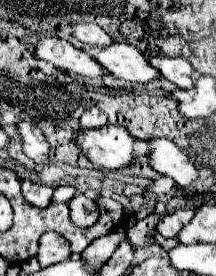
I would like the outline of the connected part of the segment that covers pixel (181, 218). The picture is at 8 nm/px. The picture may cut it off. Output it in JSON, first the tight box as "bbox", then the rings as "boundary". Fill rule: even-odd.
{"bbox":[156,209,194,237],"boundary":[[[178,209],[178,211],[174,211],[174,213],[164,215],[164,217],[158,221],[156,229],[158,229],[158,233],[162,233],[164,237],[174,237],[174,235],[178,233],[178,229],[182,229],[192,217],[194,217],[194,209]]]}

